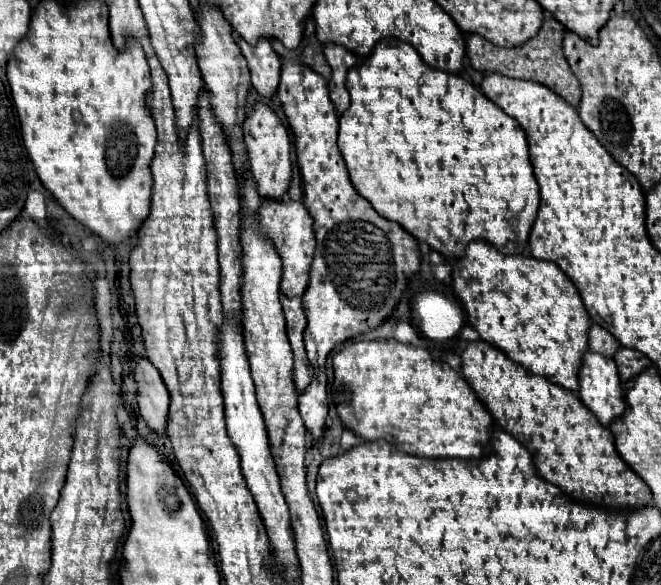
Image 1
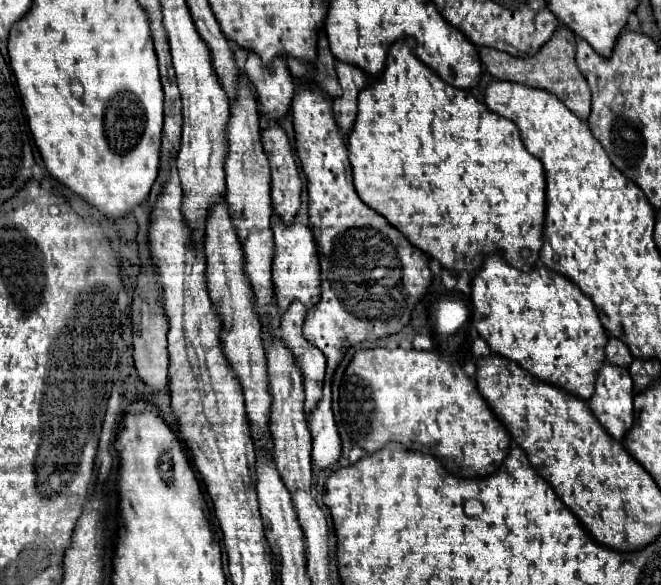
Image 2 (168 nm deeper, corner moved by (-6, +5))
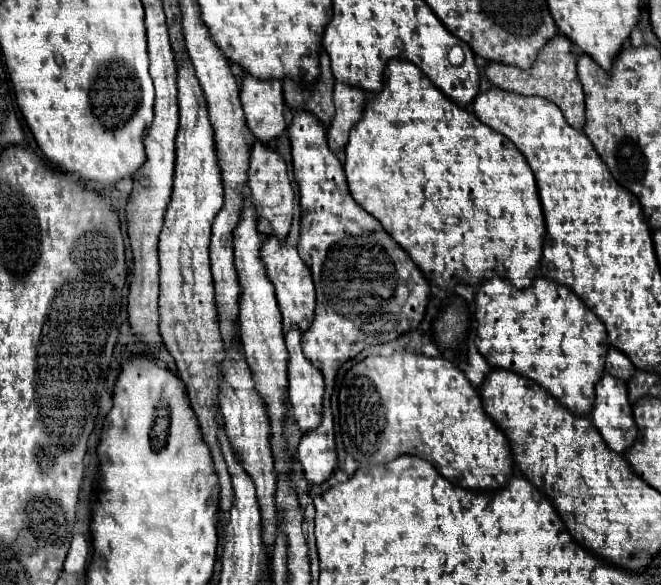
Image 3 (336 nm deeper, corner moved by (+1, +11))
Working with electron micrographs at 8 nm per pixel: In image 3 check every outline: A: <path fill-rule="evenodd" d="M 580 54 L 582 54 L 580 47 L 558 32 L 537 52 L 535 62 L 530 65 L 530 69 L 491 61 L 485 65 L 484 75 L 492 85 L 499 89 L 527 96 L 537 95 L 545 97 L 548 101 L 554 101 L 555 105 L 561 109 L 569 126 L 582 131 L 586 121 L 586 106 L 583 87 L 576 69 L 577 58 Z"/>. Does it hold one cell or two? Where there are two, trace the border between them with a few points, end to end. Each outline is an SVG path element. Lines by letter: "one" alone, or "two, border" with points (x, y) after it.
A: one

